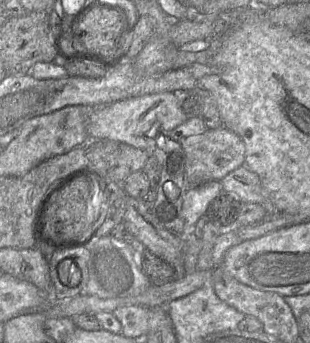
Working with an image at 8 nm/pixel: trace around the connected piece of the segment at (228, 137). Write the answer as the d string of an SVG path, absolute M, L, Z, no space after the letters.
M225 126L187 137L180 141L180 145L185 154L186 180L189 187L209 181L221 181L228 173L245 163L246 149L243 140Z

